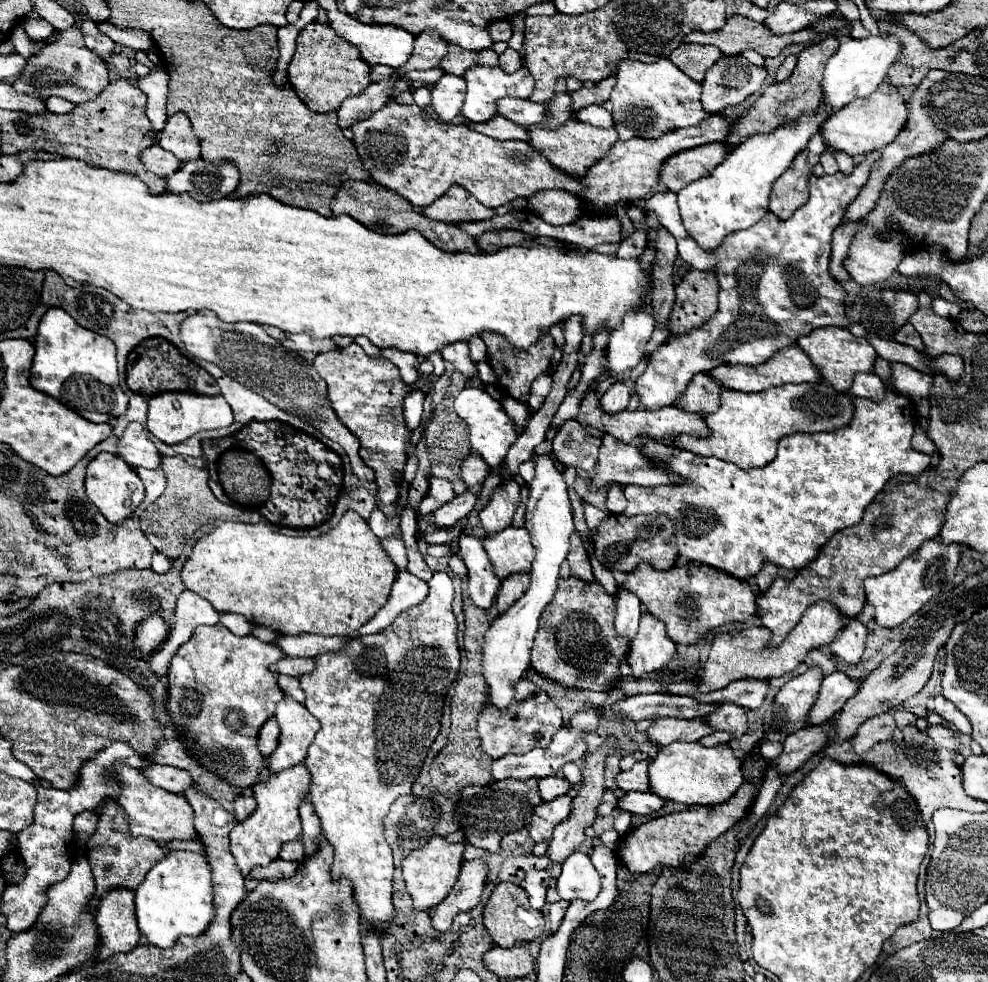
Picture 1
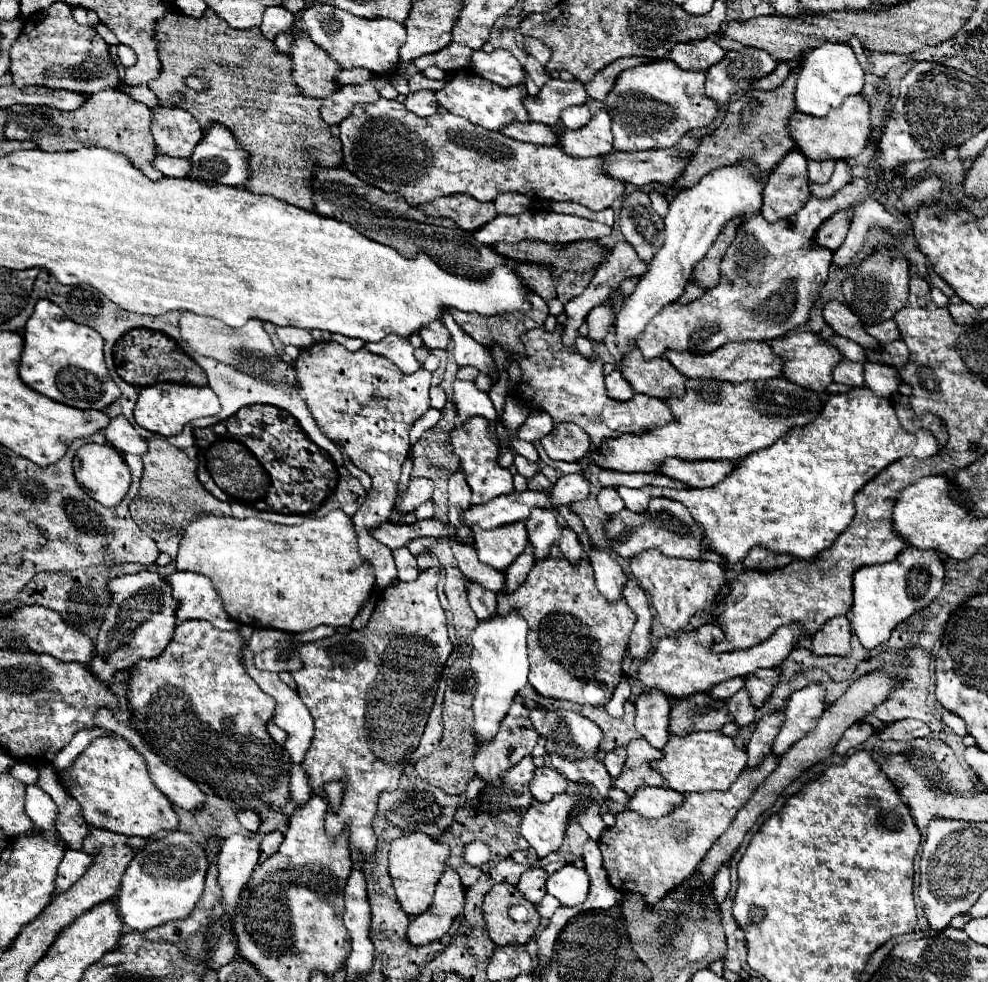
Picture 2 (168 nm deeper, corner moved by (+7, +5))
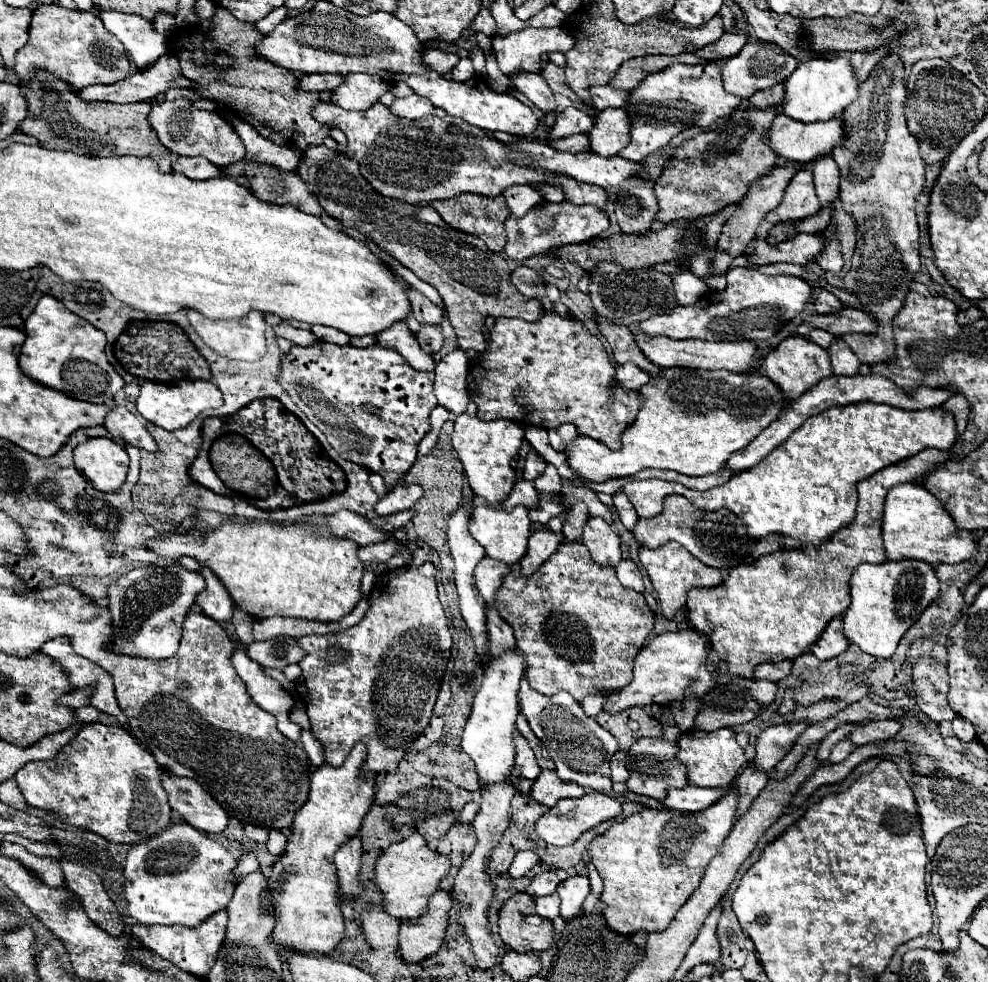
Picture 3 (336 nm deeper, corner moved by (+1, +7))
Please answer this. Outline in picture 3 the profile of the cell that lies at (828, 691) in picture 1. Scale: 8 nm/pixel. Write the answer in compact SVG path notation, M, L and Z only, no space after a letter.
M793 723L793 725L771 725L767 727L755 743L755 757L749 765L755 769L761 769L765 773L773 771L775 765L787 755L787 751L793 747L795 739L805 731L807 723Z

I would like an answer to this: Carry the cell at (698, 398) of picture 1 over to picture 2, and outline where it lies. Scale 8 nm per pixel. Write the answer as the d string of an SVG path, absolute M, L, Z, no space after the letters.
M635 347L629 357L623 359L623 375L637 393L667 401L669 397L685 395L687 377L679 373L667 359L645 361L641 351Z

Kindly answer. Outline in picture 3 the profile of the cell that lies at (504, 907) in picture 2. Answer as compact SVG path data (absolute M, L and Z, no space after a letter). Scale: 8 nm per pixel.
M515 893L499 911L501 941L519 953L545 951L553 945L553 923L535 913L535 899L529 893Z

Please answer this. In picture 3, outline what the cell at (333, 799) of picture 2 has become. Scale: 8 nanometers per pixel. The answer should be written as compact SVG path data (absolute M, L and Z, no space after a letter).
M357 743L341 767L323 763L321 767L315 769L311 777L309 799L295 815L293 835L287 843L287 849L279 857L279 861L271 867L271 873L267 879L267 899L271 899L271 907L277 909L277 923L271 933L271 941L277 945L283 945L285 949L325 955L333 951L339 939L343 937L345 925L343 925L343 915L337 903L337 871L333 865L333 855L351 835L357 835L365 813L371 809L375 801L377 775L369 771L367 773L361 771L365 759L367 759L367 747L363 743Z

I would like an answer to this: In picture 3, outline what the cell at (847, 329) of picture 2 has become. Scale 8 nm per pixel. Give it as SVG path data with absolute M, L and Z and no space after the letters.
M823 287L815 289L815 301L813 303L815 303L815 311L823 313L823 315L829 311L841 311L843 309L843 303Z

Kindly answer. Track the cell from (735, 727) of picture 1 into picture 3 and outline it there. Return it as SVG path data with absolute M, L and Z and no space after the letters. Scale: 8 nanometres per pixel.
M759 679L751 683L751 695L755 695L755 699L759 699L759 703L769 705L773 703L775 695L777 695L777 683L775 681L767 681L767 679Z

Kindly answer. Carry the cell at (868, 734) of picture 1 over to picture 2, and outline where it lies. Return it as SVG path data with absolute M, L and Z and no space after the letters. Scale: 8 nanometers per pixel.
M857 721L857 723L853 723L853 725L843 733L841 741L839 741L837 747L835 747L835 753L839 753L839 755L847 755L849 749L861 747L873 733L875 733L875 729L873 729L871 723L865 723L865 721Z

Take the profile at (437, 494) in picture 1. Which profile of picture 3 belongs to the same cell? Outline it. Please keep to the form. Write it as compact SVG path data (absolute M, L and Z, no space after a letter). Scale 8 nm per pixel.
M397 485L385 497L379 499L379 503L375 505L375 513L385 517L385 515L391 515L391 513L411 509L413 503L421 497L421 493L423 493L423 489L419 485L409 485L409 487Z

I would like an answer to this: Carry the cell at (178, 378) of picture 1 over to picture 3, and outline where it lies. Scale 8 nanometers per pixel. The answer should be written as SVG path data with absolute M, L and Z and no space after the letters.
M143 321L137 327L139 327L137 335L121 333L113 345L115 359L123 365L125 371L129 371L139 379L161 381L161 383L177 379L211 379L209 365L205 363L205 359L199 355L199 351L179 325L165 321L153 321L153 323Z

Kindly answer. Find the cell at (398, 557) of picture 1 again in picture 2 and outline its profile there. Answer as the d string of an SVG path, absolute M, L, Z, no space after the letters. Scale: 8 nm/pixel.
M335 341L315 343L309 349L303 349L293 365L307 407L321 431L331 441L345 445L355 467L369 473L373 481L365 503L353 515L353 525L361 539L359 551L375 567L377 587L385 589L397 581L397 567L393 549L377 541L373 529L389 523L395 507L401 465L409 451L409 429L429 409L431 373L421 367L413 375L405 375L395 363L381 355L373 355L367 349L351 353Z

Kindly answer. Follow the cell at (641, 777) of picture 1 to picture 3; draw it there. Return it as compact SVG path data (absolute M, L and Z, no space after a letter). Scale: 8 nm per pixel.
M641 737L637 739L631 749L627 751L627 771L629 771L629 781L627 789L637 793L637 795L647 795L653 799L663 801L667 797L667 791L671 787L685 787L689 783L687 779L687 767L677 759L677 743L667 741L667 739L651 739L651 737Z

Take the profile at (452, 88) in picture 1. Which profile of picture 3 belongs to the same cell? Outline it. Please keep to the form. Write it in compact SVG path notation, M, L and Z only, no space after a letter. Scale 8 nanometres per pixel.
M409 95L403 99L395 99L393 105L389 107L389 111L397 117L403 117L403 119L419 119L419 117L431 115L435 109L421 95Z

